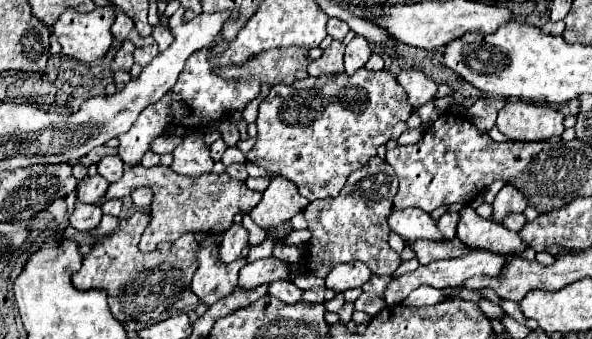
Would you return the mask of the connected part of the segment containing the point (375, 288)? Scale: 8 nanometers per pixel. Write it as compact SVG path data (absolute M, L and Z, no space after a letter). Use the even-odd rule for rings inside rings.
M371 275L371 279L361 287L363 291L367 293L377 293L377 295L383 295L387 283L391 281L391 277L385 277L385 275Z

